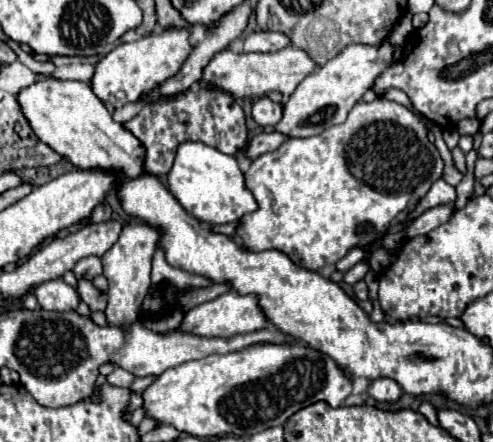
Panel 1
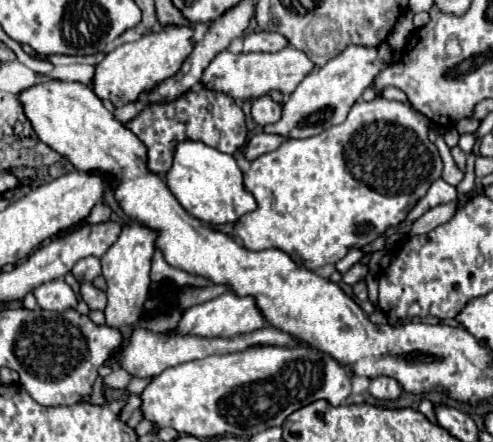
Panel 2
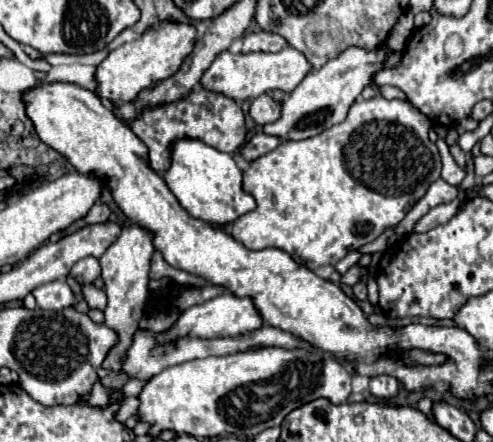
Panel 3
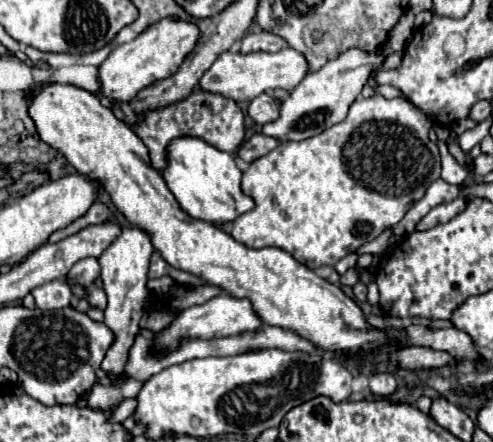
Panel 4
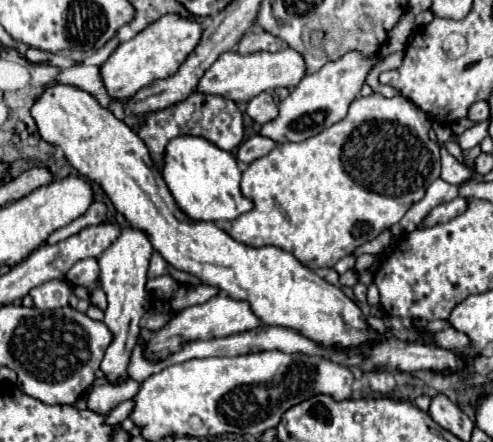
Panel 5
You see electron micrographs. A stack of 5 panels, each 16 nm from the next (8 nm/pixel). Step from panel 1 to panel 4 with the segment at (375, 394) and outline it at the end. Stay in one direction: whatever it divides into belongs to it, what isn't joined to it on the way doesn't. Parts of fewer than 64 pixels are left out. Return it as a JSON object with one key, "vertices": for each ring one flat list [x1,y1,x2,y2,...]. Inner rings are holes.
{"vertices":[[376,372,376,374,368,374,368,380,370,380,370,390,378,396,392,396,394,390,396,390,396,380,390,372]]}

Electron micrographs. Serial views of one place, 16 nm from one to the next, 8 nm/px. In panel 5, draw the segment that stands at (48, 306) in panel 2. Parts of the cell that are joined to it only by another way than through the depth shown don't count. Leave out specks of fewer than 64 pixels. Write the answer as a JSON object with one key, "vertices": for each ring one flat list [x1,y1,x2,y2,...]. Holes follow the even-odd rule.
{"vertices":[[48,280,28,292,32,296,32,302,40,310,52,310,62,308,70,304,72,292,64,280]]}

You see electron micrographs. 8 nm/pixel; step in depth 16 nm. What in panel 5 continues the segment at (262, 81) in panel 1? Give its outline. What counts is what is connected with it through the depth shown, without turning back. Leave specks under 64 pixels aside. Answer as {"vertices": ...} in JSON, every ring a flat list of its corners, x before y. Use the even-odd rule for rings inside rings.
{"vertices":[[282,48,280,52,256,52,256,54,248,54,248,56,242,56,238,52,224,52,204,72,196,90,204,92,204,94,224,96,226,100,234,100,234,102,248,102,266,90,274,90,280,86,294,88,302,80,304,70,306,70,306,66,304,66,302,56,292,48]]}

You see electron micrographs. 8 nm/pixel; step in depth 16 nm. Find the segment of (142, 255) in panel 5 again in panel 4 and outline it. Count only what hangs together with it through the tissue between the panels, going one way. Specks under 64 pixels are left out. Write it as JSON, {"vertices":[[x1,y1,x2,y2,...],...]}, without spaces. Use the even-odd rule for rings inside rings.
{"vertices":[[134,226,122,228,122,234,118,236,118,240,98,258,100,262,100,280,102,280,102,288,108,296,108,308,104,310,106,318,104,324,114,332,114,342,108,348,104,360,102,360,102,370,110,376,110,378,118,378,118,376,126,376,126,362,128,362,128,352,134,346,134,340,140,332,140,318,142,314,148,310,150,304,150,294,146,290,146,282,148,282,148,264,150,264,150,256,152,256,154,248,150,242,150,236]]}

